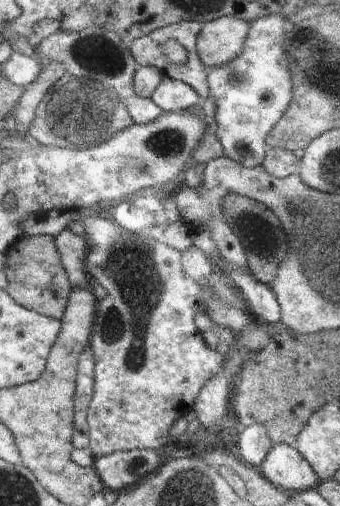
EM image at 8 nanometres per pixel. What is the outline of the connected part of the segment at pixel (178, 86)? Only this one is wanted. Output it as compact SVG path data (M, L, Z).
M169 76L162 77L150 99L167 113L191 109L205 102L191 85Z

